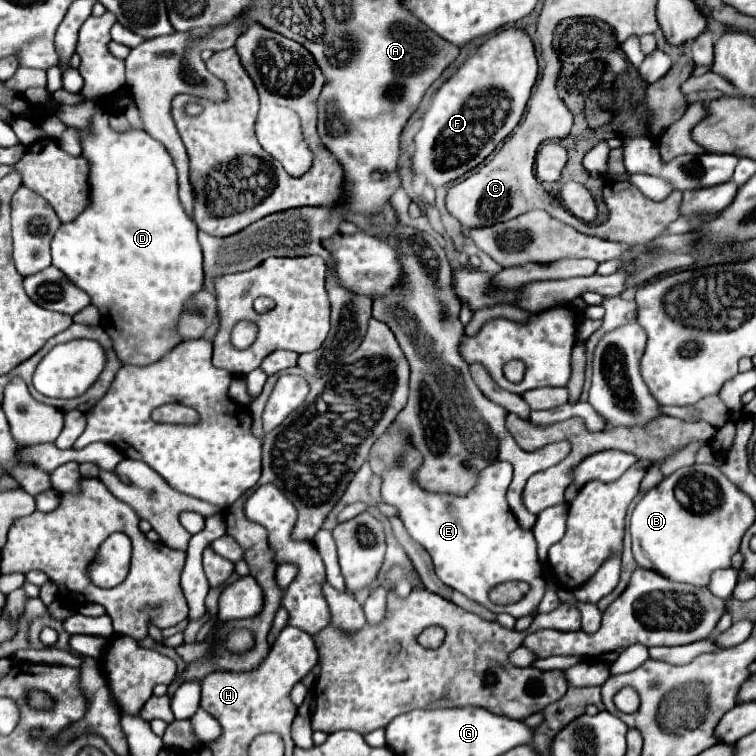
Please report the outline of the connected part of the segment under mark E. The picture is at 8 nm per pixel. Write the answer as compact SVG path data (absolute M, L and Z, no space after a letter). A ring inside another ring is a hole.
M387 431L375 443L371 453L381 453L389 463L393 461L389 471L383 475L381 499L399 509L405 529L427 549L435 565L435 573L445 585L481 603L493 613L509 613L515 615L515 619L531 615L537 609L539 599L545 595L545 579L537 559L537 543L533 533L525 531L517 523L513 511L507 507L505 493L513 473L509 463L499 461L485 467L479 475L479 483L467 495L439 495L427 493L415 483L415 471L421 463L421 455L409 447L407 435L401 431ZM507 581L531 583L529 595L515 605L491 603L489 591Z

